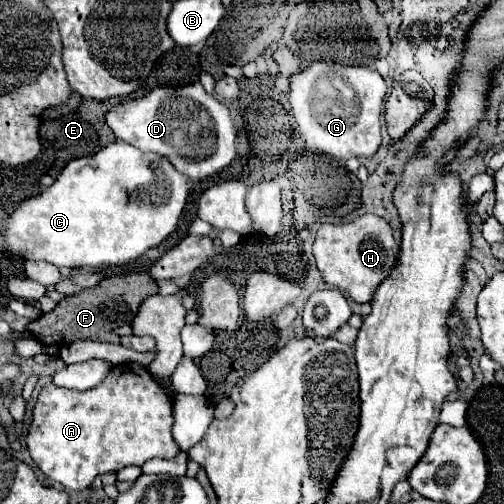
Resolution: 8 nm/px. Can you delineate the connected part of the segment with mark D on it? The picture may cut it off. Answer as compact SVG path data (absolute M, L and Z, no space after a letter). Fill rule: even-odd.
M200 81L184 87L156 87L148 95L122 101L106 113L114 135L140 151L160 153L190 181L200 181L224 169L236 157L236 131L224 103L208 95Z

